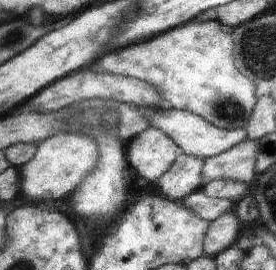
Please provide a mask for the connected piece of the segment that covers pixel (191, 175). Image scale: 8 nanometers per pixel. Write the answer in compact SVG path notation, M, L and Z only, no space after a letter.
M181 153L174 161L173 167L163 173L157 180L157 187L165 198L181 202L181 199L203 186L204 160L193 155Z

